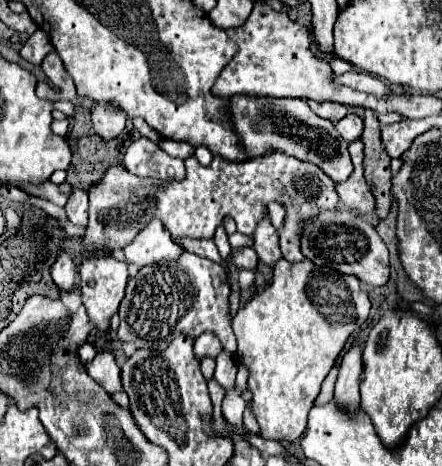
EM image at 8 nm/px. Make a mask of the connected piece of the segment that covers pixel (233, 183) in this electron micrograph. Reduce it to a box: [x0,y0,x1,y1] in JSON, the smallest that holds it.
[83,154,333,262]

